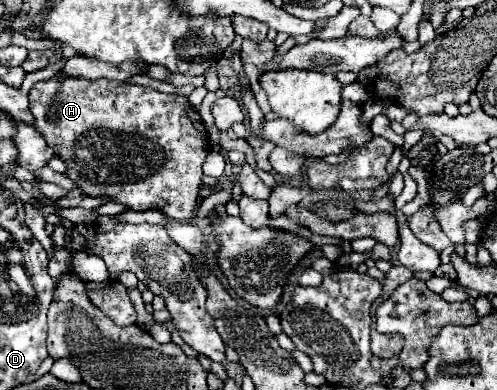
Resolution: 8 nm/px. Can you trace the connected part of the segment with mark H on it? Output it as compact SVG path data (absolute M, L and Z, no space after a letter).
M52 76L50 80L44 80L44 82L36 82L28 94L28 100L30 100L30 110L36 118L36 130L40 134L44 134L46 142L50 144L50 148L56 150L56 156L62 158L68 166L68 176L80 186L80 190L86 194L86 196L110 196L114 198L116 202L122 202L126 206L130 206L132 210L150 210L150 208L156 208L156 210L162 210L168 218L174 218L178 222L184 222L184 220L190 220L194 216L194 210L198 206L198 190L202 186L202 164L210 152L210 138L208 138L208 130L200 118L200 114L190 106L188 98L186 96L176 96L176 94L162 94L154 88L148 88L148 86L138 86L138 84L130 84L130 82L116 82L116 80L80 80L76 76Z

